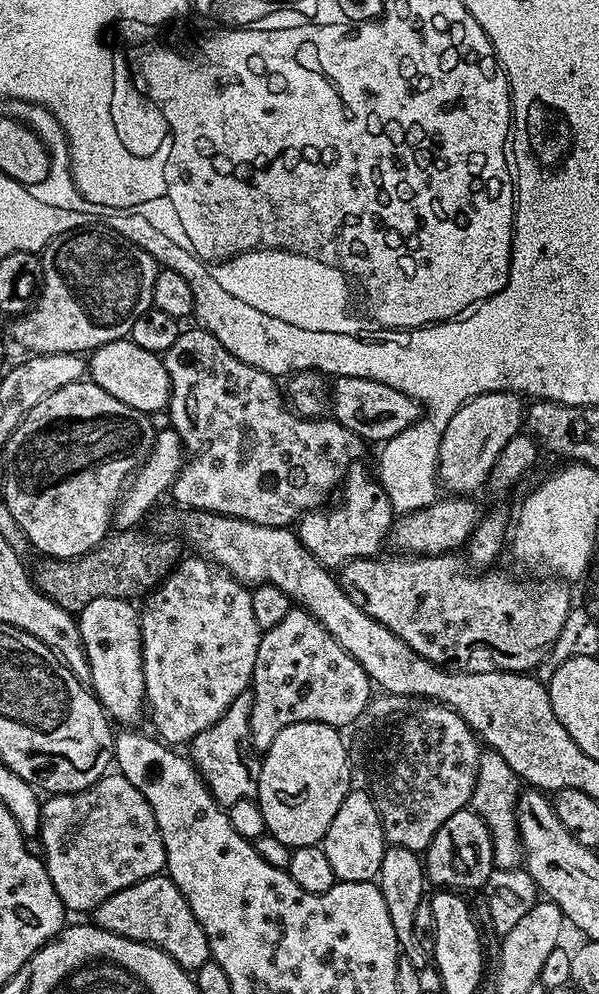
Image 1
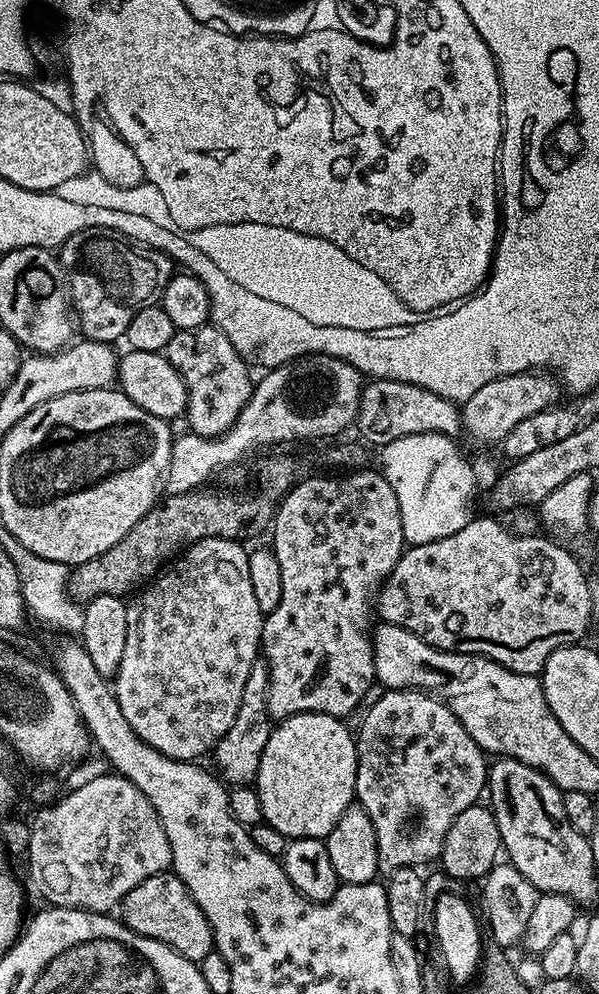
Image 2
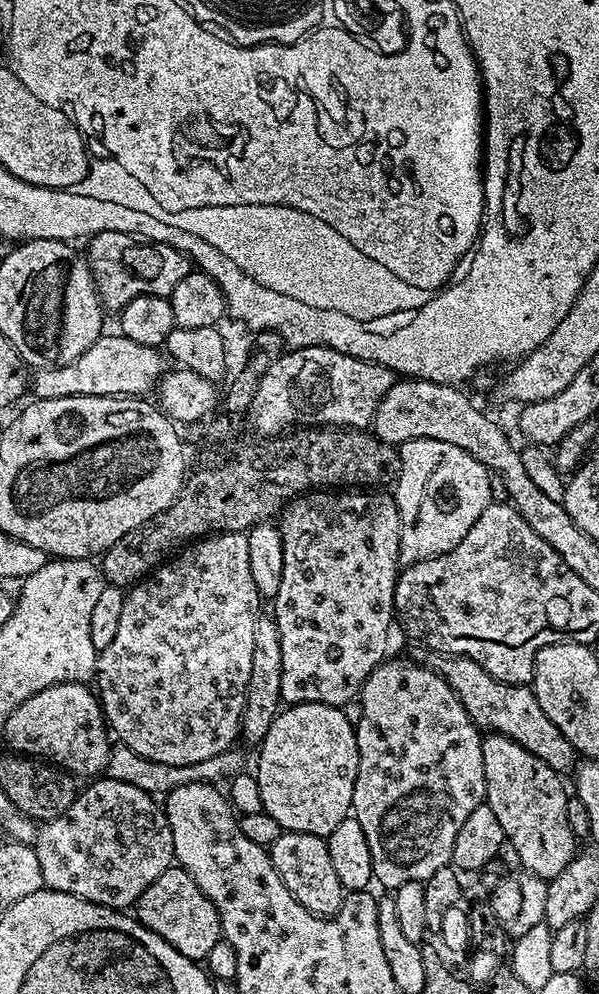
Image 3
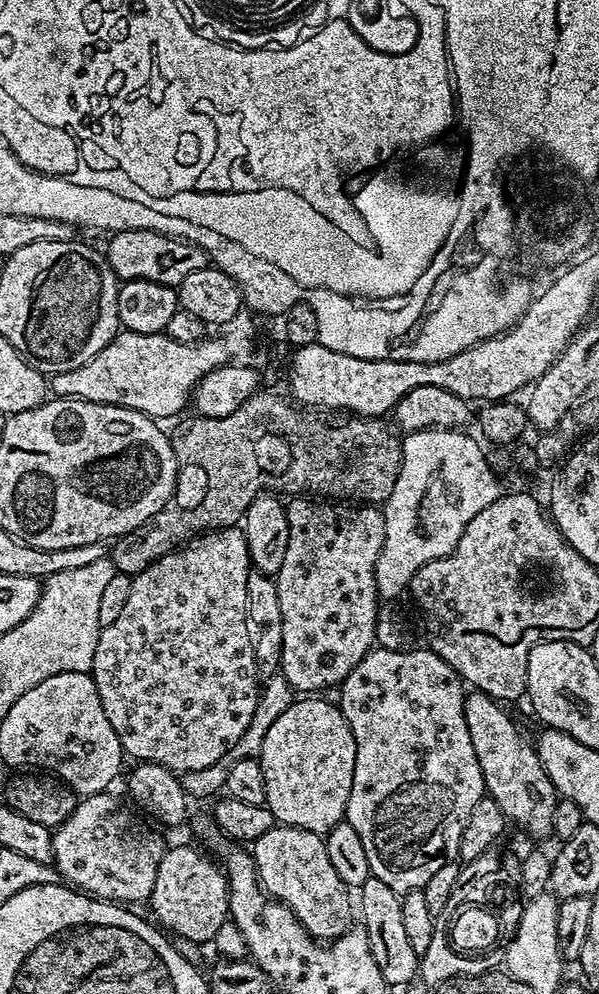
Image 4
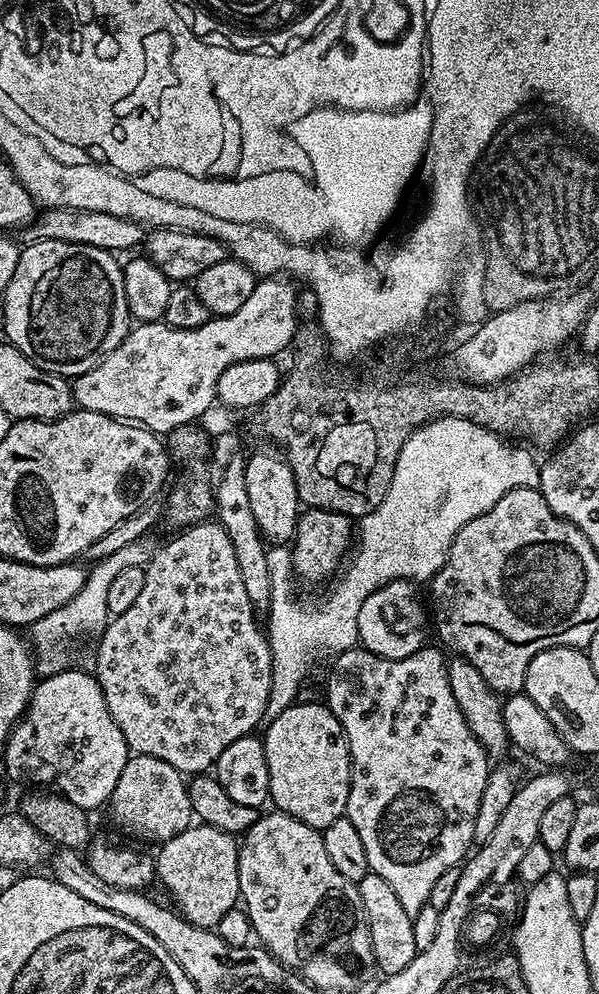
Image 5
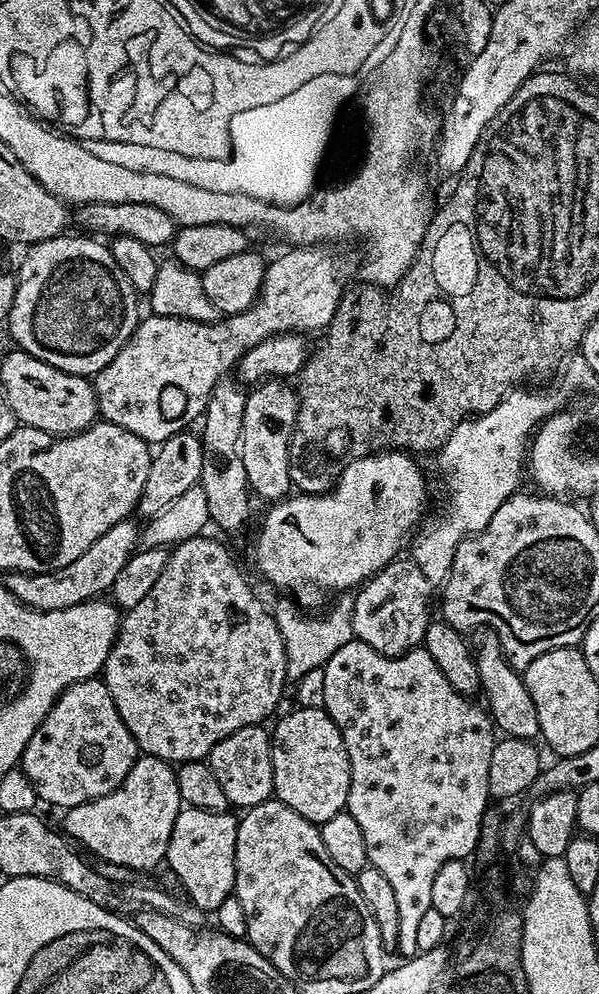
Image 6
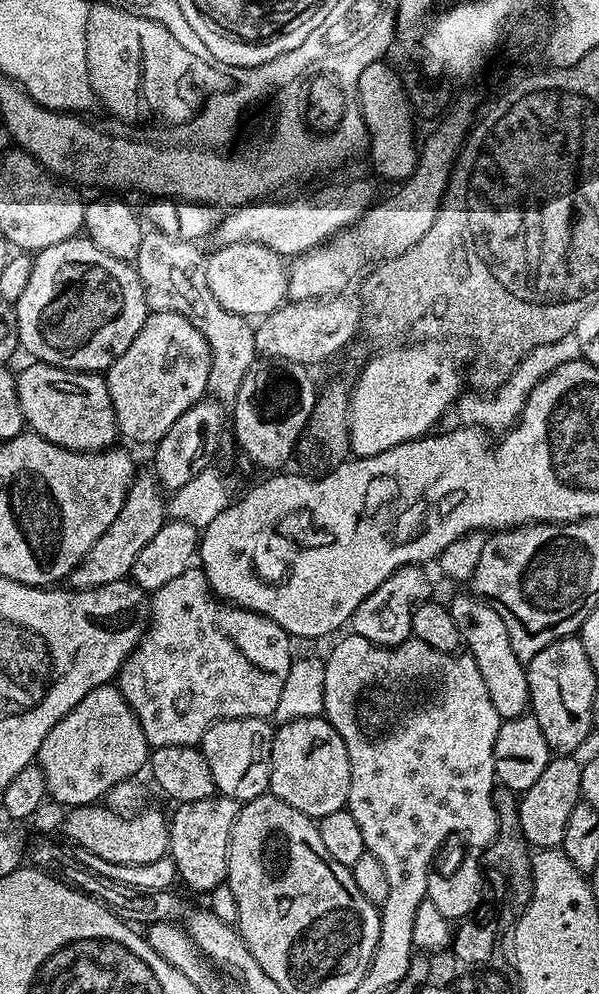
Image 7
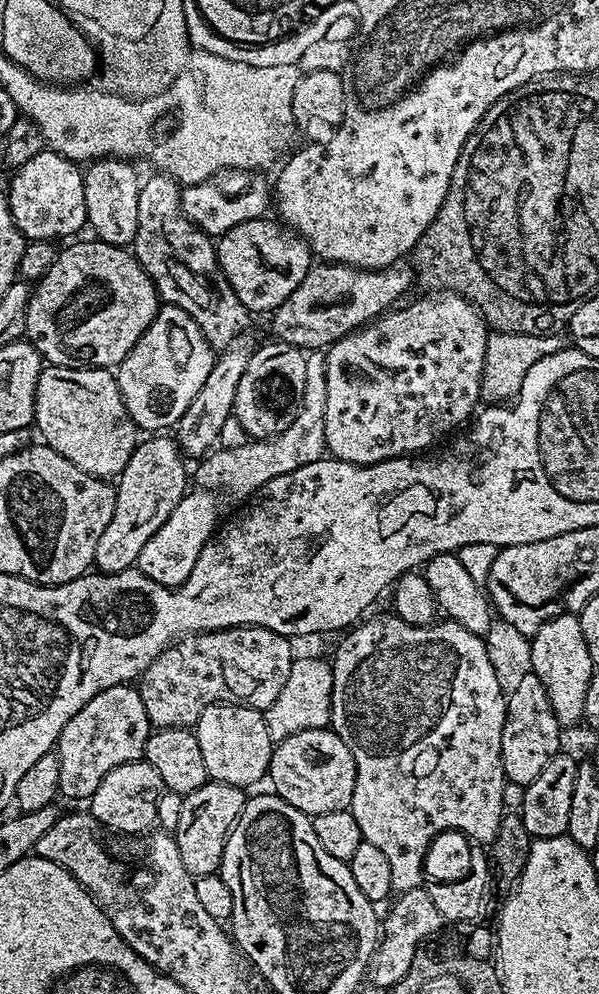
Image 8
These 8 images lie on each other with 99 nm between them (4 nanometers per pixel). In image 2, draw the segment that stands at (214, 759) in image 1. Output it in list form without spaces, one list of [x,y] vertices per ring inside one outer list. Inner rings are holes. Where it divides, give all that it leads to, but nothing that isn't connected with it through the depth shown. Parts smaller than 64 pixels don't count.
[[[257,658],[250,670],[250,678],[246,678],[246,687],[242,690],[242,706],[238,706],[238,714],[230,730],[222,734],[216,743],[214,757],[219,779],[228,786],[248,786],[255,781],[258,766],[262,762],[262,750],[266,750],[266,742],[274,727],[268,714],[268,663],[263,658]]]

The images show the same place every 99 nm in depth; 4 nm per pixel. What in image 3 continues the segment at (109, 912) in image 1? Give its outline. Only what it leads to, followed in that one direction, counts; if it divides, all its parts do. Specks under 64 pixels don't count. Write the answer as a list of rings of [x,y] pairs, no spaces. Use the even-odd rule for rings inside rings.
[[[179,866],[166,869],[162,878],[154,878],[154,882],[146,886],[144,893],[136,900],[134,915],[142,926],[158,934],[158,938],[170,942],[178,954],[197,962],[207,961],[214,942],[222,939],[214,902],[198,890],[198,882],[194,882],[194,878],[190,878],[190,874]]]

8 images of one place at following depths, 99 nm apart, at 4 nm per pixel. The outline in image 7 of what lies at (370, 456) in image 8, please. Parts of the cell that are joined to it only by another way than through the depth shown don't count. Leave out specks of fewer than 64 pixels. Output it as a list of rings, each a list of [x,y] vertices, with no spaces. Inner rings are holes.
[[[400,342],[378,353],[361,370],[356,385],[351,385],[348,406],[348,447],[353,457],[382,454],[382,450],[429,435],[435,429],[432,427],[451,410],[452,403],[461,399],[460,387],[465,387],[466,376],[444,346],[440,342]]]

